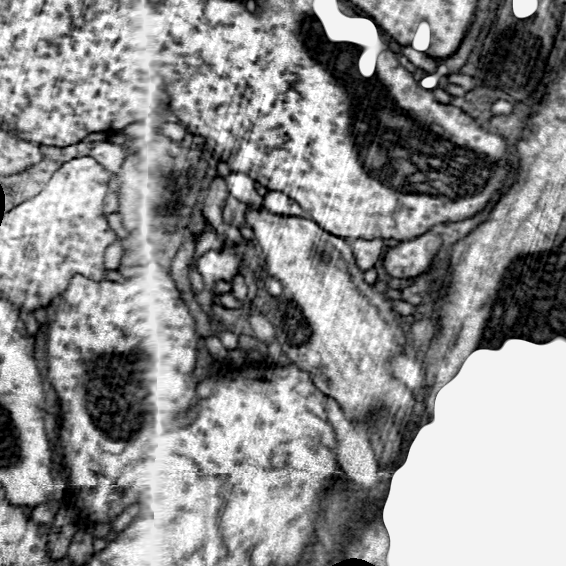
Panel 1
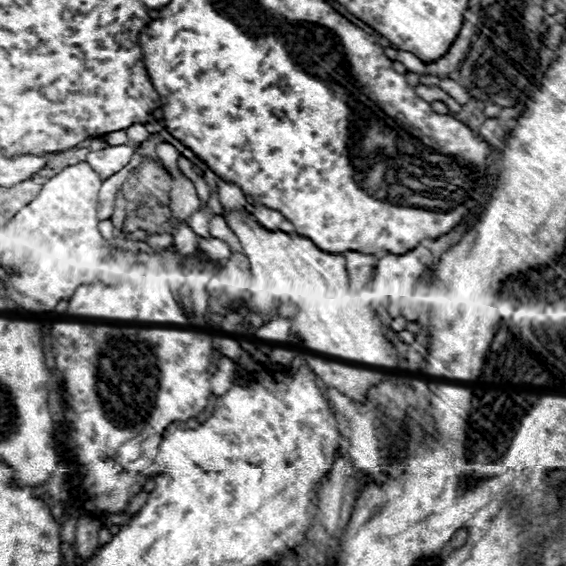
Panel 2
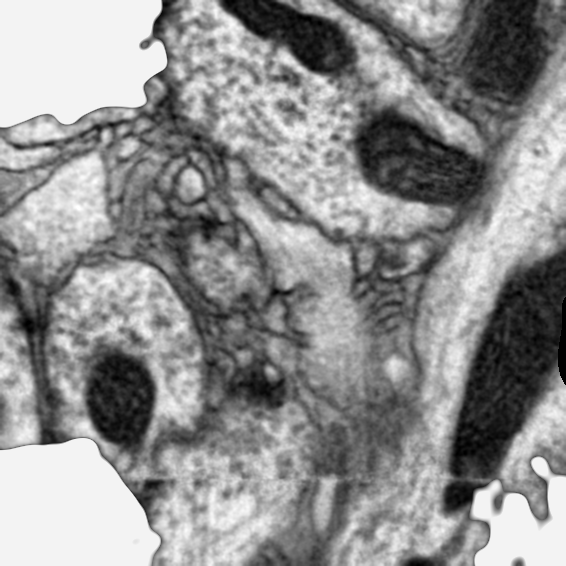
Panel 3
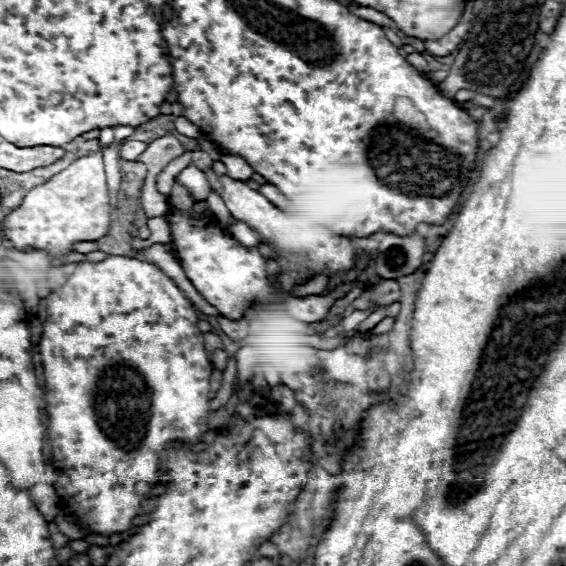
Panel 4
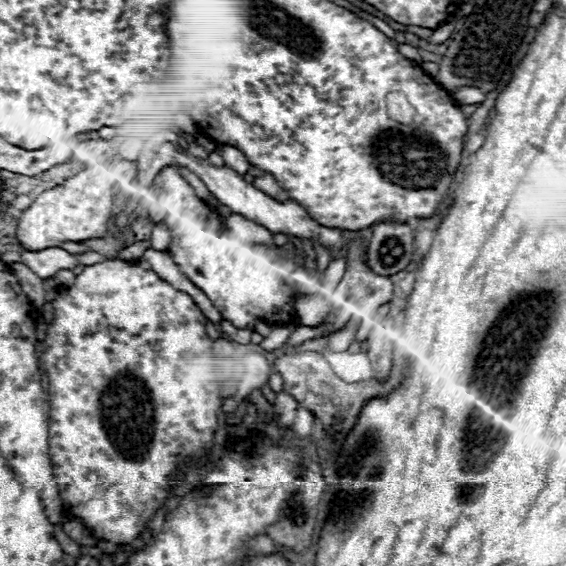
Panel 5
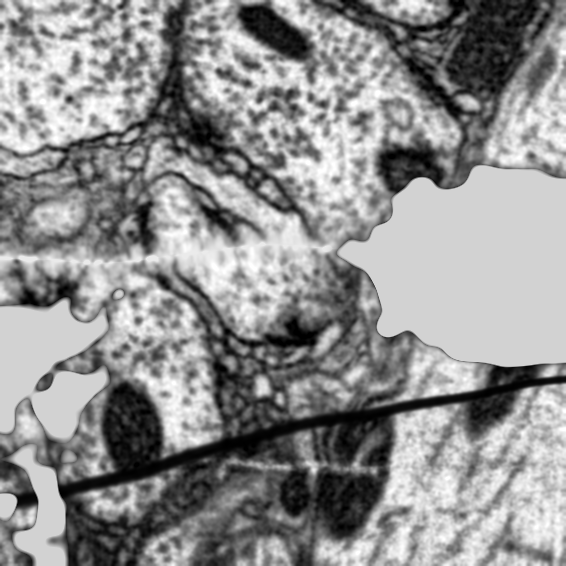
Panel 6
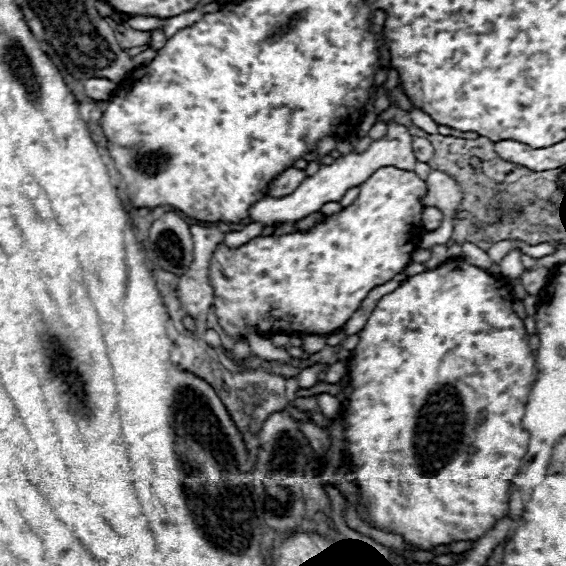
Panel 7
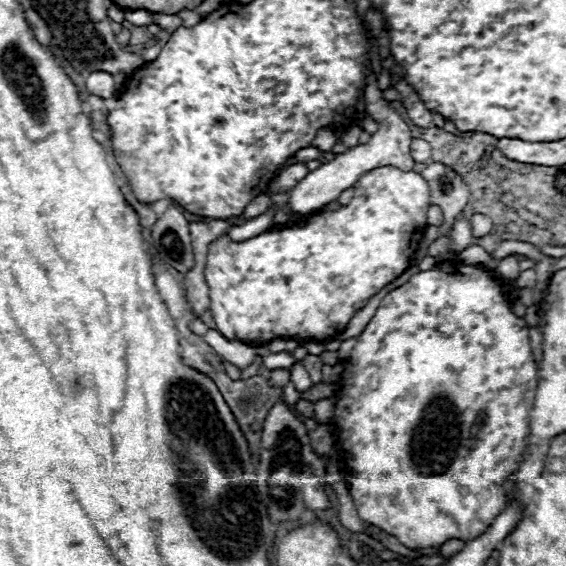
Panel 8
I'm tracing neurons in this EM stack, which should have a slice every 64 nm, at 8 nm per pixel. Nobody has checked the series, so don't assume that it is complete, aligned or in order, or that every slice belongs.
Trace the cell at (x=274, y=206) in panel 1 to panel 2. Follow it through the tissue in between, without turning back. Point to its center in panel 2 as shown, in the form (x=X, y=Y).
(x=271, y=220)

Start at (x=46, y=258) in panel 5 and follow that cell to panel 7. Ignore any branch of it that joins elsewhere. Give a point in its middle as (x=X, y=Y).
(x=511, y=268)

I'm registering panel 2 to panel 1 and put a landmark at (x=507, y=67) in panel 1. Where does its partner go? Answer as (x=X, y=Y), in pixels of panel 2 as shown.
(x=500, y=76)

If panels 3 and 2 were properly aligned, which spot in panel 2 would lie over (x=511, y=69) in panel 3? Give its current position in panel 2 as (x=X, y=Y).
(x=504, y=72)

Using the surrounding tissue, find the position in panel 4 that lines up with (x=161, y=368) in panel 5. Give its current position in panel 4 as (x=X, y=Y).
(x=156, y=365)

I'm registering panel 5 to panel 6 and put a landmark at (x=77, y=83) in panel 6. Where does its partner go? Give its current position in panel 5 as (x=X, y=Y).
(x=77, y=75)

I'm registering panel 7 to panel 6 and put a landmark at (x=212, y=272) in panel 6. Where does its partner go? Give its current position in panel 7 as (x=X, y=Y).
(x=360, y=268)

